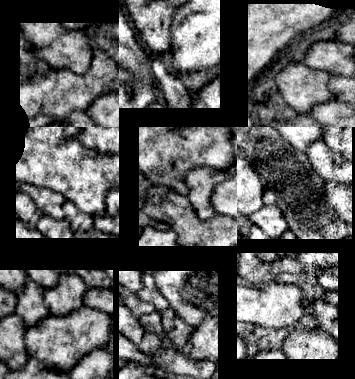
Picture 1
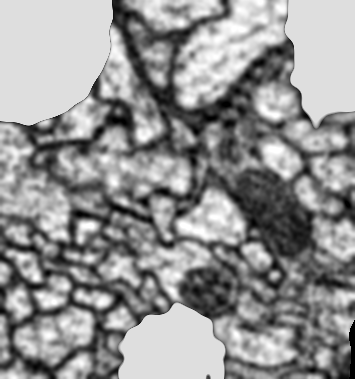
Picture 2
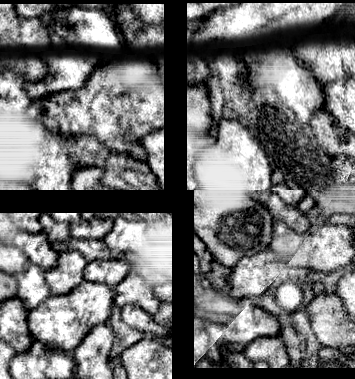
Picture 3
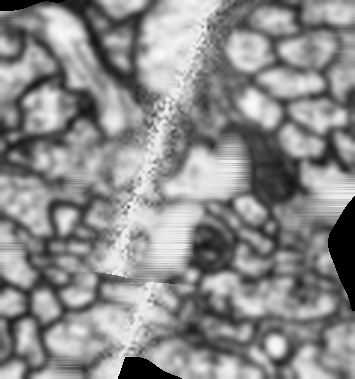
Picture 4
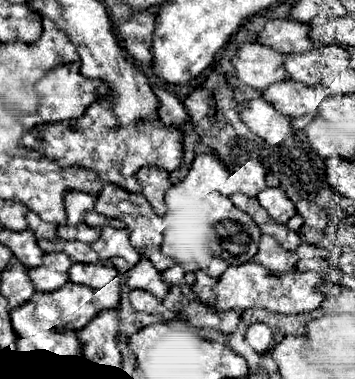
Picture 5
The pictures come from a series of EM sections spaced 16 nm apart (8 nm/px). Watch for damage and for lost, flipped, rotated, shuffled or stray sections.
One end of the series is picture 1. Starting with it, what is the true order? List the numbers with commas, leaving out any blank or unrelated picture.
1, 3, 2, 5, 4

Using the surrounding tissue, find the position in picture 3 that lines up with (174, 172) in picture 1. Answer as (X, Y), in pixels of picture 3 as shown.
(133, 136)

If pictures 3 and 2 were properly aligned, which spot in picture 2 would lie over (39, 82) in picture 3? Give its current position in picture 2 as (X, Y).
(49, 131)

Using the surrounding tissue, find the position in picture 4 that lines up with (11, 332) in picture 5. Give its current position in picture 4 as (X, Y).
(42, 351)

